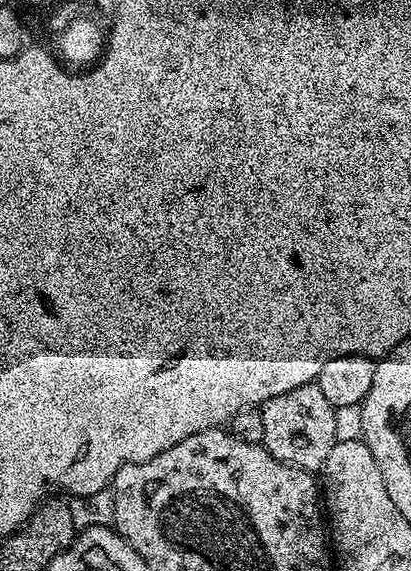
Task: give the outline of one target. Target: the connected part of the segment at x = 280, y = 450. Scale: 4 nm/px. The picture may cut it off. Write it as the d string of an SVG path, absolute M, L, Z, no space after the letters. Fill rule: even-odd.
M316 384L294 387L294 391L286 391L286 395L274 395L274 399L259 406L259 410L265 436L262 444L274 459L299 469L323 470L330 451L337 443L334 435L336 408L323 397Z

